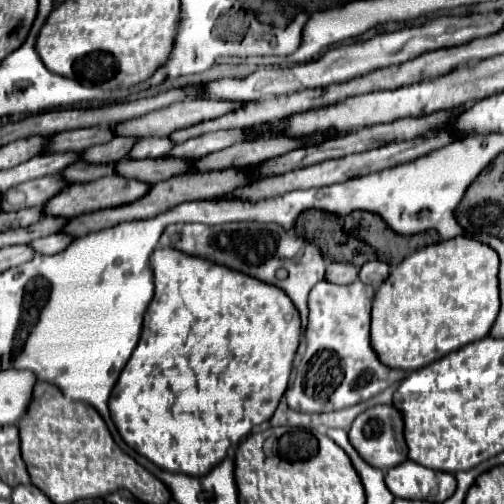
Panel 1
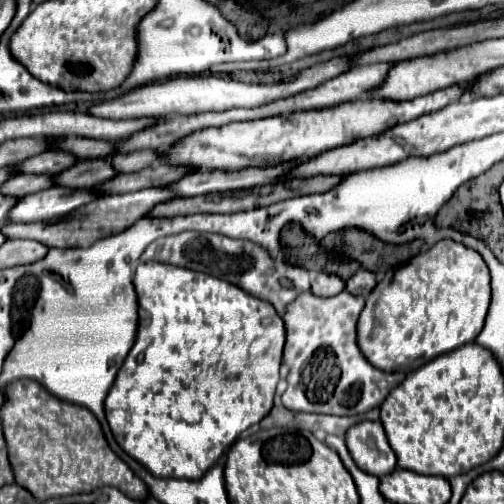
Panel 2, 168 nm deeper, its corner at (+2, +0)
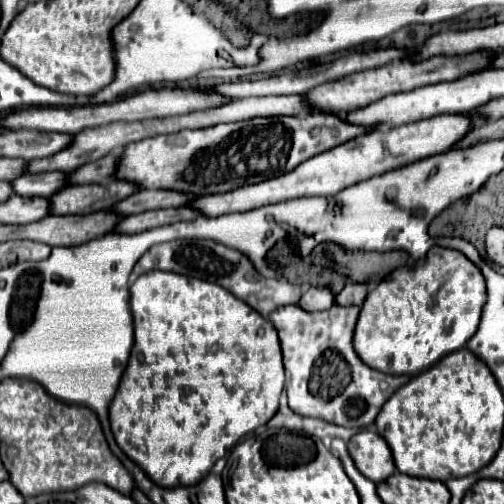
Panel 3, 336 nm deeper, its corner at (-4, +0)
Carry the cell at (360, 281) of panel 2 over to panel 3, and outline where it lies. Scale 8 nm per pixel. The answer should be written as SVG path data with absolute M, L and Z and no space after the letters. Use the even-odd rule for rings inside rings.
M346 283L336 295L336 305L362 305L366 299L366 287L360 283Z

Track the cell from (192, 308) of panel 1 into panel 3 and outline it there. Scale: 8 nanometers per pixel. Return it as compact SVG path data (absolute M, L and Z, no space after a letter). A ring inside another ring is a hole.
M170 271L140 275L130 287L130 311L134 317L134 345L120 387L110 403L114 439L160 487L200 483L242 435L266 425L278 409L284 367L276 329L224 287Z

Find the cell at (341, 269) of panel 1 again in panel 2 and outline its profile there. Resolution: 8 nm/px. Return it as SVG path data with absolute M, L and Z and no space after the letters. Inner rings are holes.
M316 273L312 279L312 293L320 295L320 297L328 297L328 295L338 295L346 289L346 281L338 275L328 275L328 273Z

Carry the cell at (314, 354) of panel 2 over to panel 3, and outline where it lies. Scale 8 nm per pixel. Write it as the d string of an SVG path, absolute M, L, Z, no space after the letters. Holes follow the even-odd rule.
M286 305L270 313L268 319L282 345L284 367L290 373L290 385L286 389L288 405L296 415L322 419L348 429L368 427L374 423L388 397L410 379L406 375L378 373L360 361L352 347L358 313L360 307L340 305L332 305L320 313L302 311L298 305Z

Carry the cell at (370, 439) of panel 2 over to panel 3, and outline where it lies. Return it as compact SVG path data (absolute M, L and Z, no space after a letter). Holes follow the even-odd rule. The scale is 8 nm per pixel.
M360 431L348 441L348 453L356 469L374 483L382 483L396 471L388 443L374 431Z

